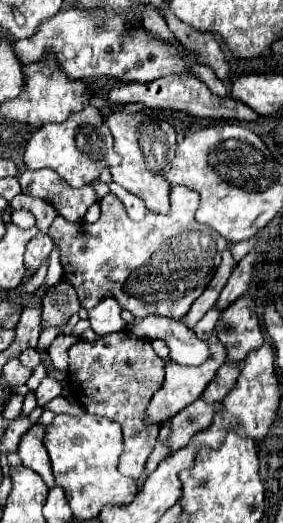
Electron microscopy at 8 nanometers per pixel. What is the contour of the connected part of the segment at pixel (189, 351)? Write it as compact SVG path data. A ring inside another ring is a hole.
M146 315L144 319L130 321L128 329L136 329L134 335L144 335L146 339L162 339L170 349L170 359L182 365L198 365L204 363L210 355L208 345L200 341L184 321L160 317L160 315Z

